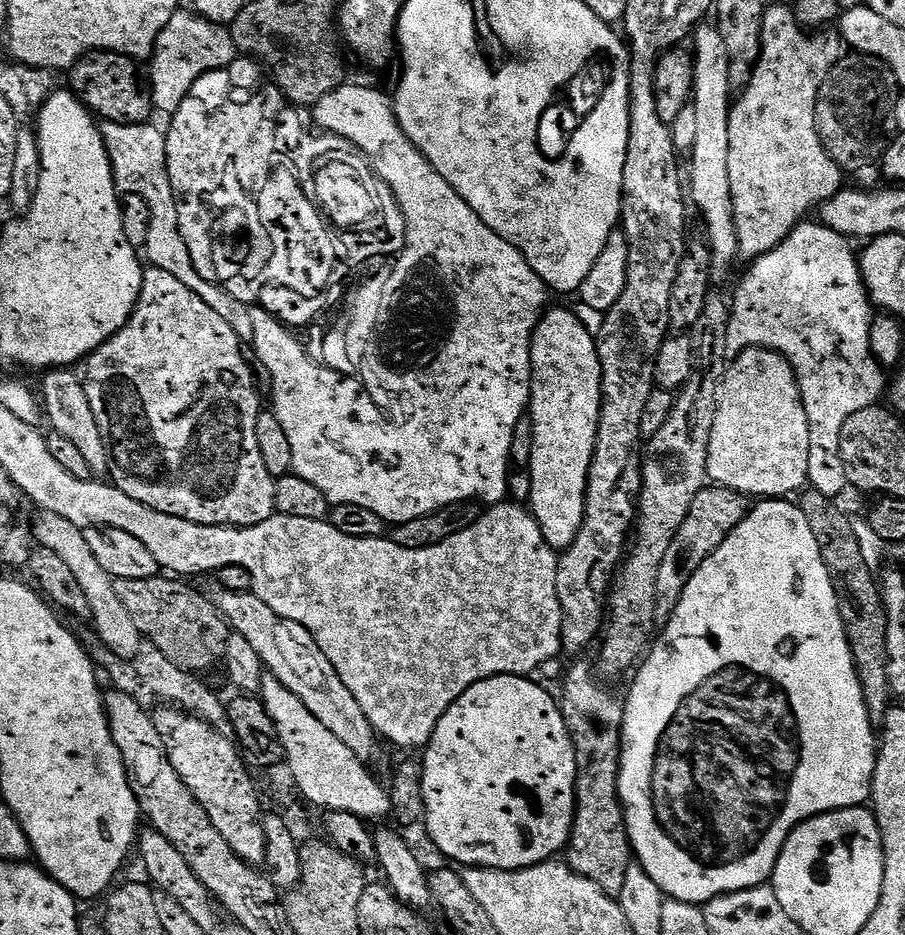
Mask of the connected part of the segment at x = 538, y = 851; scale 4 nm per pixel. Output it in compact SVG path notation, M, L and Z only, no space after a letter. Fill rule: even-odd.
M491 676L463 692L438 722L434 734L422 752L424 765L424 823L428 836L444 856L457 860L460 866L500 868L503 872L517 872L520 868L533 868L545 860L559 857L572 837L572 823L576 817L576 755L570 734L566 730L564 715L560 713L557 697L551 696L540 684L528 676Z

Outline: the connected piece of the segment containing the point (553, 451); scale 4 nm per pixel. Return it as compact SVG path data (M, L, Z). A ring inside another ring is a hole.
M549 307L541 316L532 335L532 453L527 468L532 479L528 495L530 511L538 522L546 542L551 548L568 548L578 534L586 506L586 488L590 464L594 458L594 446L598 438L598 422L602 410L602 366L596 349L596 336L577 318L569 308Z

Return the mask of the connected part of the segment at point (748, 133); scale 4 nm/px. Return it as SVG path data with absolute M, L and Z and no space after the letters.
M769 3L764 9L764 21L762 22L762 36L760 38L760 57L755 68L752 69L752 77L748 79L748 85L735 97L730 114L730 158L728 169L730 170L730 190L732 191L732 205L734 206L734 226L738 234L739 259L751 262L758 259L781 244L797 226L805 219L808 211L824 204L830 198L834 198L844 187L846 173L830 158L830 154L822 146L820 135L816 129L816 99L830 74L830 70L842 58L842 41L835 31L832 30L809 30L803 28L798 22L795 11L784 4Z

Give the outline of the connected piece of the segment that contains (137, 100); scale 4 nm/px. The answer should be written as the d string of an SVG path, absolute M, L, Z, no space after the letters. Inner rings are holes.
M92 50L67 69L71 91L87 106L88 111L109 124L147 124L153 119L151 79L137 61L123 52Z

